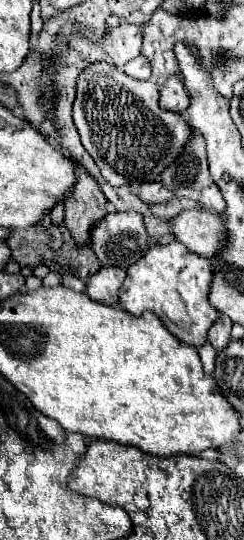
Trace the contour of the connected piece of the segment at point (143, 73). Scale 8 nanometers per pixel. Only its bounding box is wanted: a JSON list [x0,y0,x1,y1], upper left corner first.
[125,56,151,80]

